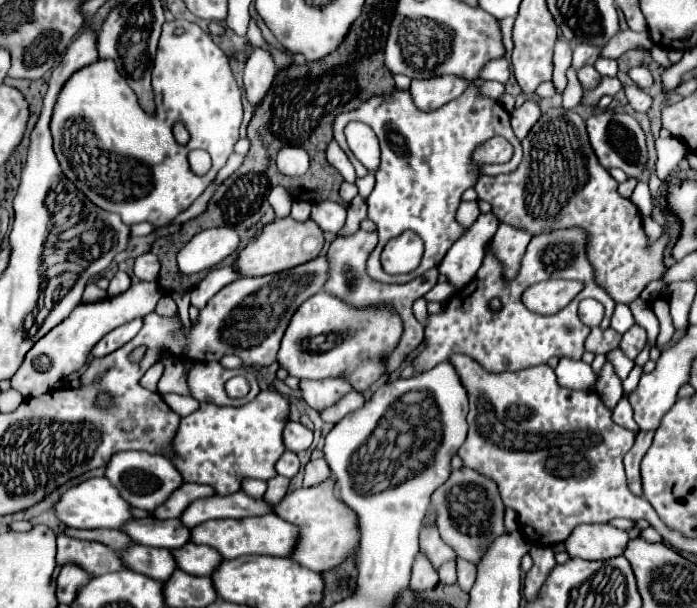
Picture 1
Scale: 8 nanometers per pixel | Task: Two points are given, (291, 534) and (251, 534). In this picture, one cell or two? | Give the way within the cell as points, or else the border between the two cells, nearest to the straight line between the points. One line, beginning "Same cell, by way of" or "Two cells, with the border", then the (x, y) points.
Same cell, by way of (271, 535)

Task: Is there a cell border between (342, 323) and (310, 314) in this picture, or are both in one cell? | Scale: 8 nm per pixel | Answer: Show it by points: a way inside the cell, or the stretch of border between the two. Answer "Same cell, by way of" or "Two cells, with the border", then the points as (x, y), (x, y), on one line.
Same cell, by way of (326, 328)

